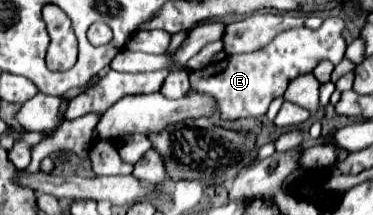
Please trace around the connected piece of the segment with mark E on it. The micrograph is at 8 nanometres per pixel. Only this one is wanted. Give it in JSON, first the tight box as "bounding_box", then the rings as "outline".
{"bounding_box":[190,17,346,119],"outline":[[[328,17],[316,31],[306,27],[296,27],[282,31],[268,43],[266,47],[242,53],[242,55],[228,55],[224,61],[210,63],[204,69],[190,71],[190,85],[200,93],[208,93],[216,99],[222,119],[240,119],[240,117],[260,117],[268,111],[272,99],[284,95],[288,83],[298,75],[312,73],[314,67],[328,59],[334,65],[342,61],[346,51],[344,33],[344,19]]]}

